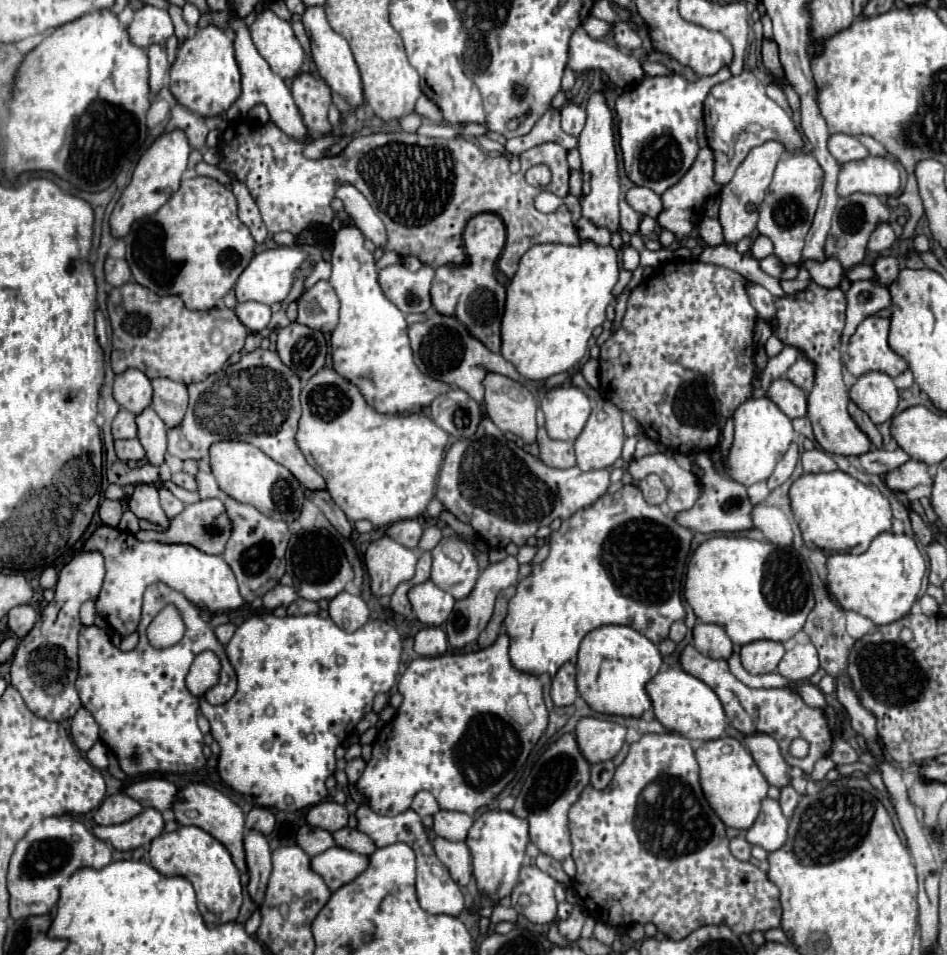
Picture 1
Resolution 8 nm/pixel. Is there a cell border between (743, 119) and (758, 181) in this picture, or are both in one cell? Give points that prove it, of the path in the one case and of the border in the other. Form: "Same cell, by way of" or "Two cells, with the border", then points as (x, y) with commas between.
Two cells, with the border (730, 182), (734, 177), (735, 171), (743, 164), (747, 155), (755, 147), (760, 147), (767, 143), (767, 141), (777, 141)

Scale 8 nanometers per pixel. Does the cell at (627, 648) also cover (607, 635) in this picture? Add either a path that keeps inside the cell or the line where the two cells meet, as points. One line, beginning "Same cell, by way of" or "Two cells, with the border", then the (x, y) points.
Same cell, by way of (627, 645)

